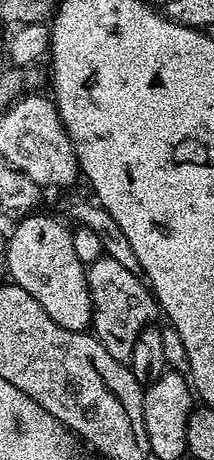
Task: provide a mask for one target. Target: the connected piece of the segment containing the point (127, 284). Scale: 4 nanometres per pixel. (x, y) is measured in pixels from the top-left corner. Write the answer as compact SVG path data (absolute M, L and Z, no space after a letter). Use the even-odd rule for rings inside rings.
M102 256L87 266L88 290L92 300L91 332L114 355L114 359L128 363L139 333L158 313L158 306L149 286L139 276L132 274L114 259ZM141 281L141 282L140 282Z

